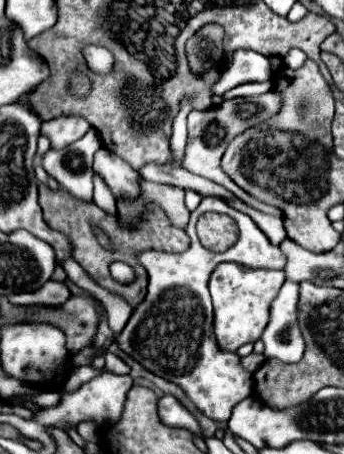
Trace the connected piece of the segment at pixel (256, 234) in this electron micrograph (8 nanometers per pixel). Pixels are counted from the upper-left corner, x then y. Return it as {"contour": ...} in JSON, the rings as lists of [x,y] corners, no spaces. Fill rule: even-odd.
{"contour":[[[203,197],[199,207],[191,213],[187,235],[191,245],[185,253],[163,253],[143,251],[137,259],[149,273],[149,287],[145,299],[135,307],[125,329],[117,337],[119,347],[139,361],[147,371],[179,385],[189,401],[207,417],[215,421],[229,421],[231,411],[237,403],[253,393],[255,381],[241,365],[237,353],[225,353],[217,347],[213,335],[213,307],[207,289],[207,281],[213,269],[221,261],[239,261],[251,269],[283,269],[285,257],[279,247],[271,245],[259,227],[249,221],[247,215],[229,207],[223,199]],[[205,211],[225,213],[235,219],[239,227],[239,239],[233,247],[223,253],[213,253],[201,247],[195,235],[195,223]]]}

